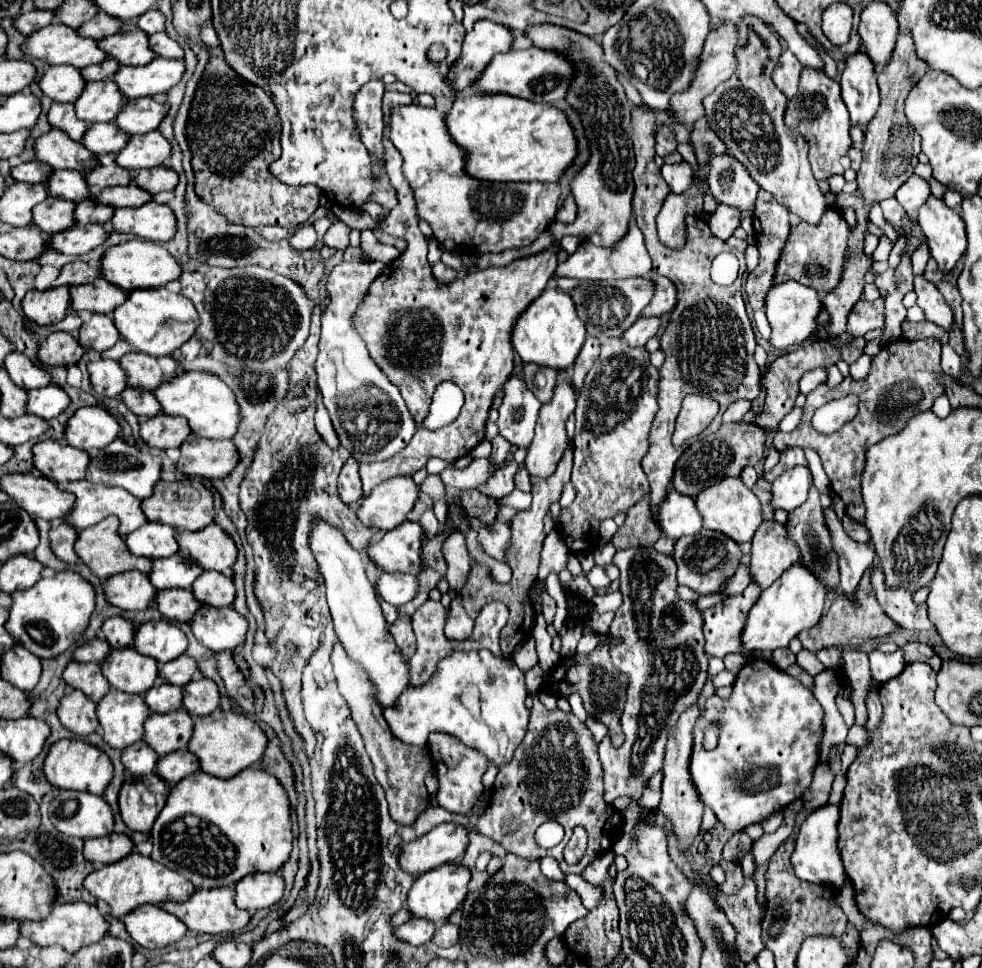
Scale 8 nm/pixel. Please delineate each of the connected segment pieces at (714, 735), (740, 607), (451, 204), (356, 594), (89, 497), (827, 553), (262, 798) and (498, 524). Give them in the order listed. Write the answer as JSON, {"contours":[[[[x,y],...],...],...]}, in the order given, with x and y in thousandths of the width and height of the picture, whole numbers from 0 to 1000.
{"contours":[[[[727,745],[718,753],[716,772],[720,775],[727,774],[731,768],[733,749],[730,745]]],[[[765,602],[757,613],[740,617],[732,625],[716,631],[716,654],[718,654],[718,673],[728,679],[738,679],[740,675],[761,675],[753,662],[761,633],[773,619],[773,604]]],[[[425,106],[408,108],[408,111],[400,113],[400,117],[398,117],[398,146],[410,162],[410,181],[414,183],[414,187],[416,187],[421,199],[423,199],[427,224],[431,224],[439,232],[443,247],[455,259],[463,259],[467,263],[469,263],[469,259],[471,261],[510,261],[514,257],[529,257],[529,255],[541,253],[565,228],[565,220],[567,220],[567,214],[569,214],[569,191],[567,189],[512,189],[512,191],[508,191],[508,187],[484,187],[484,185],[480,185],[474,177],[474,170],[471,170],[471,154],[467,154],[463,150],[463,146],[459,146],[459,139],[455,137],[455,129],[451,129],[451,121],[453,121],[453,117],[445,115],[443,111],[429,111]]],[[[329,538],[321,540],[315,563],[325,582],[325,590],[331,596],[333,623],[337,629],[345,664],[349,666],[353,679],[357,679],[357,683],[364,683],[364,687],[374,693],[374,699],[378,699],[378,708],[382,708],[382,724],[386,724],[386,730],[394,732],[402,728],[406,718],[416,708],[414,681],[410,679],[410,675],[406,675],[404,664],[396,654],[396,646],[390,637],[380,602],[372,594],[372,582],[368,573],[357,567],[345,546],[335,544]]],[[[87,495],[87,497],[74,497],[74,499],[68,499],[68,501],[62,499],[60,503],[72,507],[72,509],[78,513],[76,524],[74,524],[70,536],[68,536],[78,549],[82,549],[82,546],[87,546],[87,544],[91,544],[91,542],[97,542],[97,540],[105,538],[105,536],[111,534],[111,532],[121,534],[121,538],[123,538],[123,542],[121,542],[123,555],[127,555],[129,551],[135,551],[137,546],[142,546],[142,542],[148,542],[148,540],[150,540],[150,534],[146,534],[146,528],[144,528],[144,515],[133,513],[133,509],[129,509],[127,505],[97,501],[97,499],[89,497],[89,495]]],[[[830,503],[824,505],[824,515],[820,518],[820,522],[808,526],[803,530],[803,536],[801,536],[801,549],[803,553],[812,559],[814,563],[814,569],[816,569],[816,580],[844,606],[844,608],[850,608],[852,602],[854,602],[854,588],[852,588],[852,573],[846,565],[846,555],[844,555],[844,549],[838,540],[838,524],[834,520],[834,507]]],[[[254,792],[235,805],[223,805],[201,796],[174,815],[170,832],[166,834],[154,856],[154,869],[154,887],[162,889],[178,902],[184,902],[199,916],[239,916],[249,904],[280,902],[294,887],[298,875],[296,827],[286,807],[270,794]]],[[[506,536],[502,542],[488,549],[488,561],[496,573],[516,582],[516,569],[520,565],[520,540]]]]}

